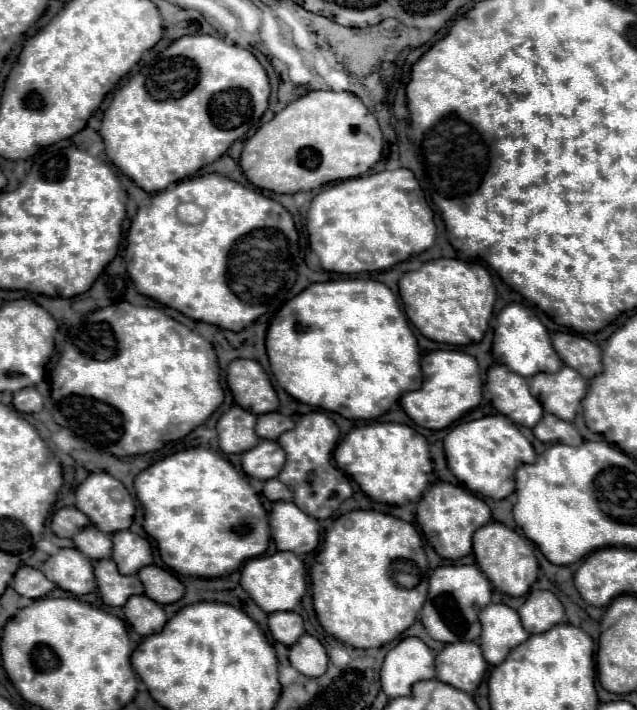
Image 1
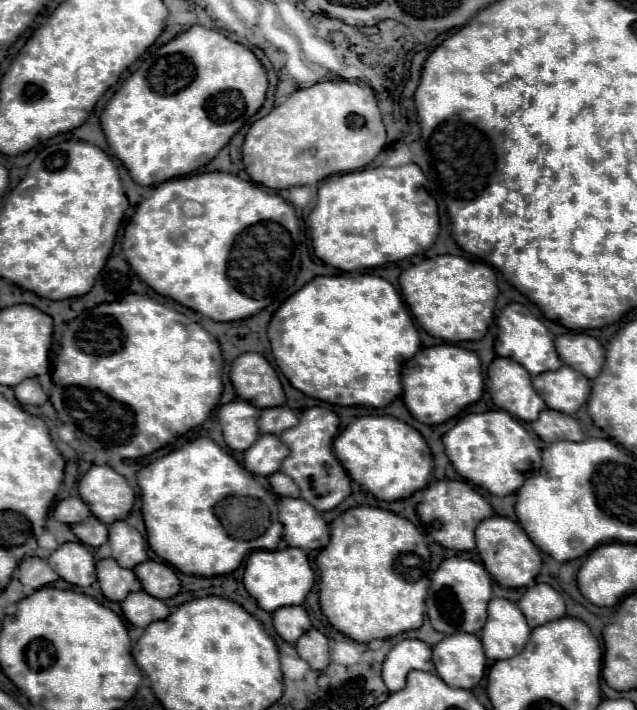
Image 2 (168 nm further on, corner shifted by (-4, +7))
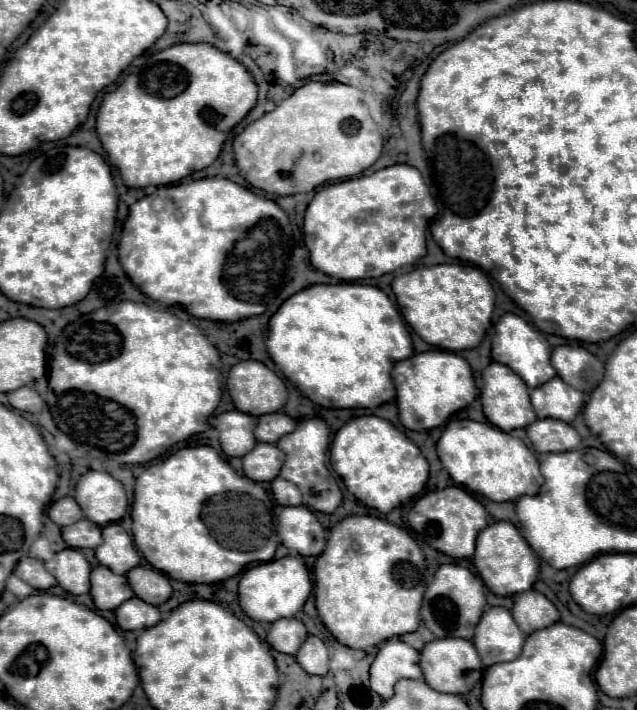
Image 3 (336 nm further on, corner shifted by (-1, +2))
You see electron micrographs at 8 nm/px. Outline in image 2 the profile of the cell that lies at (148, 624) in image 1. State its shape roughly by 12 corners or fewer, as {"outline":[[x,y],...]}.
{"outline":[[130,593],[122,613],[136,627],[148,627],[170,615],[166,603]]}

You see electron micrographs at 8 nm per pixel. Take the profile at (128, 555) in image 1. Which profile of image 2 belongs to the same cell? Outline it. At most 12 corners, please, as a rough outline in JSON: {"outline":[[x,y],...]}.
{"outline":[[126,521],[108,527],[112,557],[134,569],[148,559],[144,537]]}

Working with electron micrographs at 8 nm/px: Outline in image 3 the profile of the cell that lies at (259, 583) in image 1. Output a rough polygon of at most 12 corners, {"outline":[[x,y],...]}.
{"outline":[[299,556],[251,566],[239,604],[255,622],[297,616],[311,594]]}

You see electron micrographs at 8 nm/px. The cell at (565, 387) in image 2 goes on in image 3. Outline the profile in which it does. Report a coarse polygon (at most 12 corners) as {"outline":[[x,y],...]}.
{"outline":[[559,376],[531,390],[537,418],[573,422],[583,392]]}

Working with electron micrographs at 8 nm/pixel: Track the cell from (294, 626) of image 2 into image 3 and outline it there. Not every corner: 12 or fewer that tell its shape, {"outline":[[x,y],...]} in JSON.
{"outline":[[297,618],[271,624],[267,642],[291,656],[297,654],[307,628]]}

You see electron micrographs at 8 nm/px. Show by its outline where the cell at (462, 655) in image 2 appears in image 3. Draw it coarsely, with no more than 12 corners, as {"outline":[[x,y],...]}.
{"outline":[[431,640],[421,650],[425,682],[467,694],[483,678],[471,640]]}

